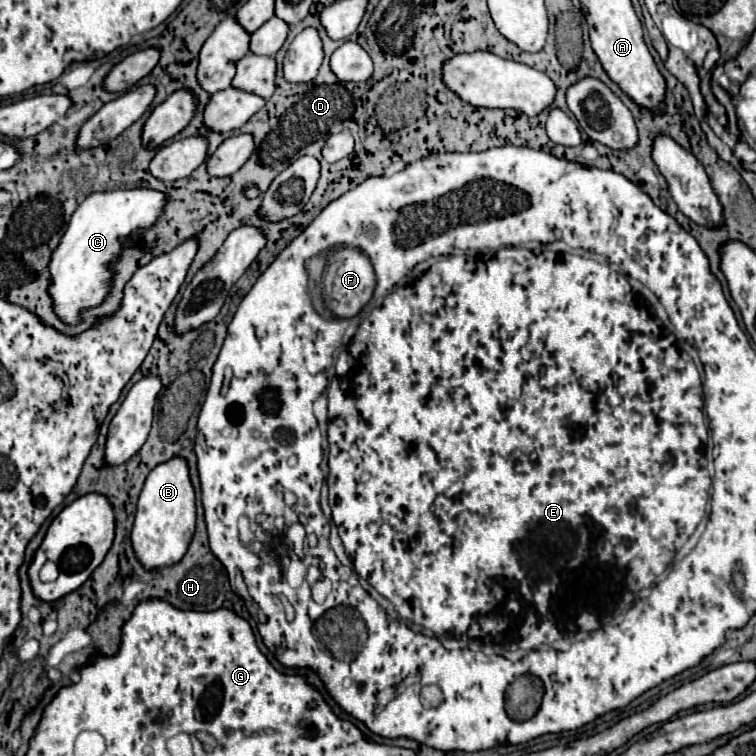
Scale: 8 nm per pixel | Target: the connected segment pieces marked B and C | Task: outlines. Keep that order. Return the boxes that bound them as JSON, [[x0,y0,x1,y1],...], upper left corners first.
[[132,457,196,569],[50,189,166,323]]

